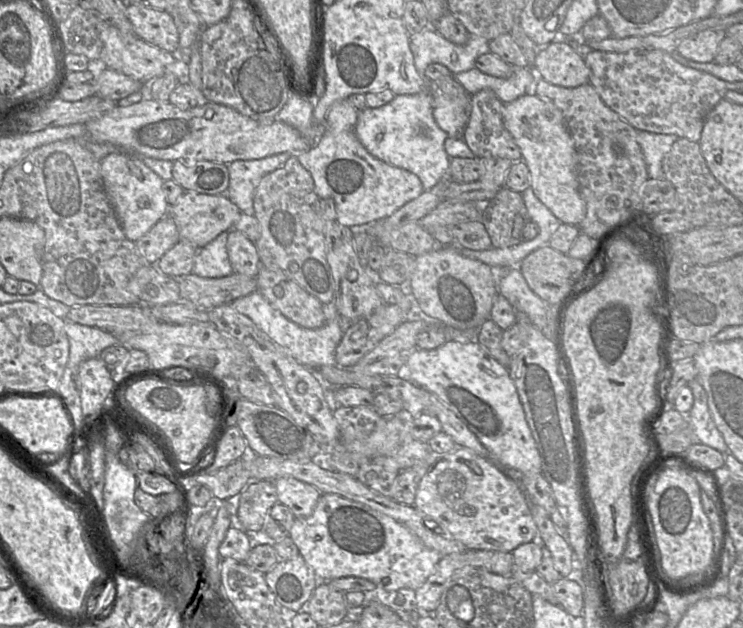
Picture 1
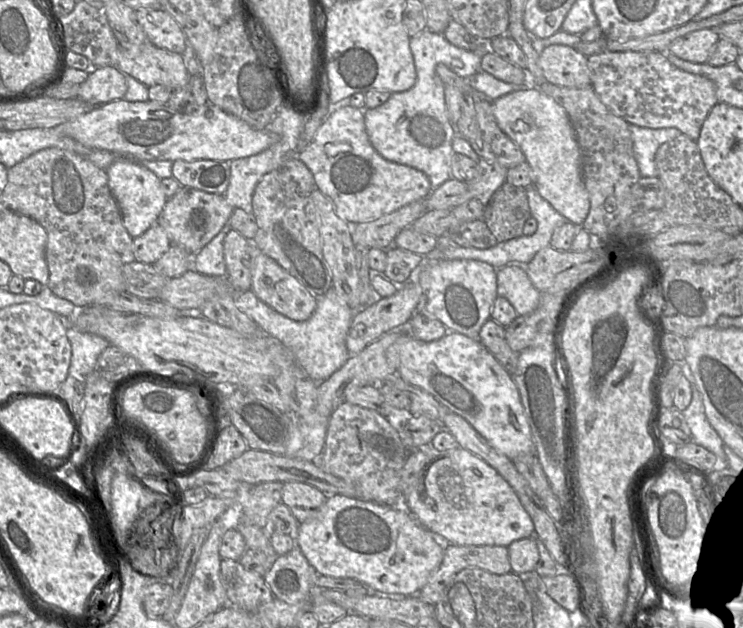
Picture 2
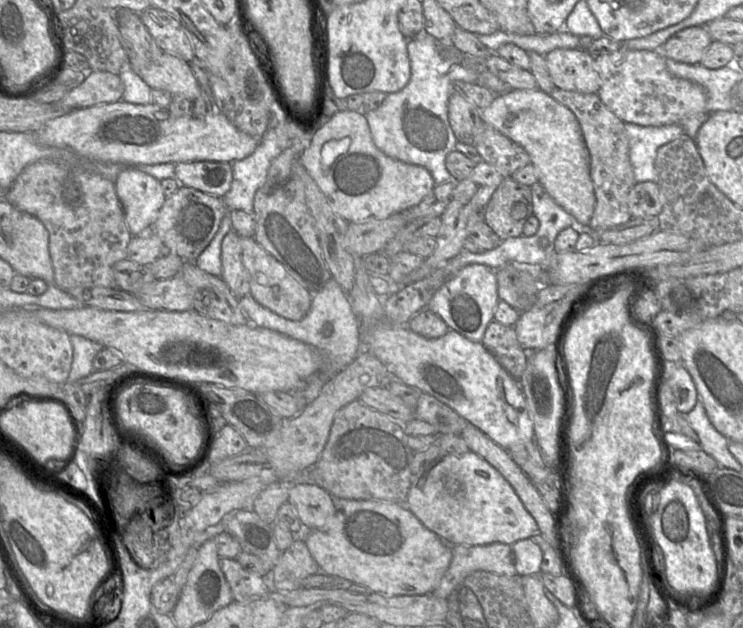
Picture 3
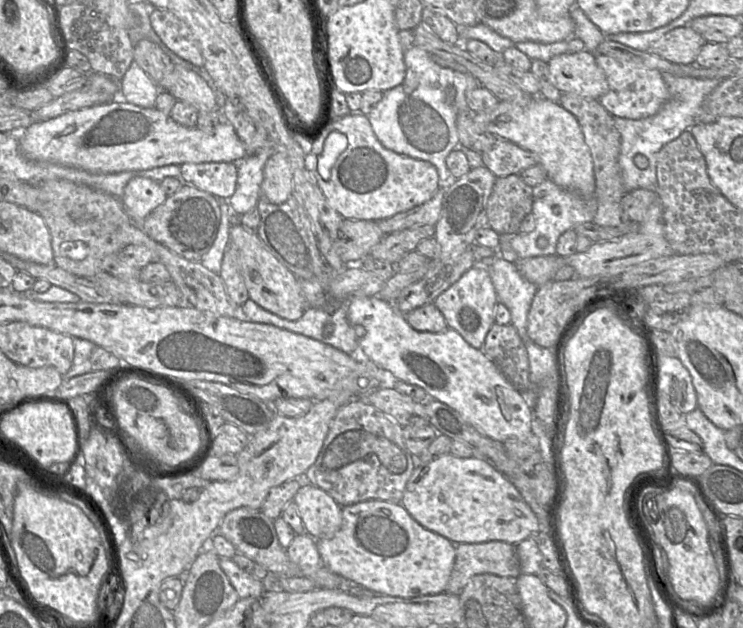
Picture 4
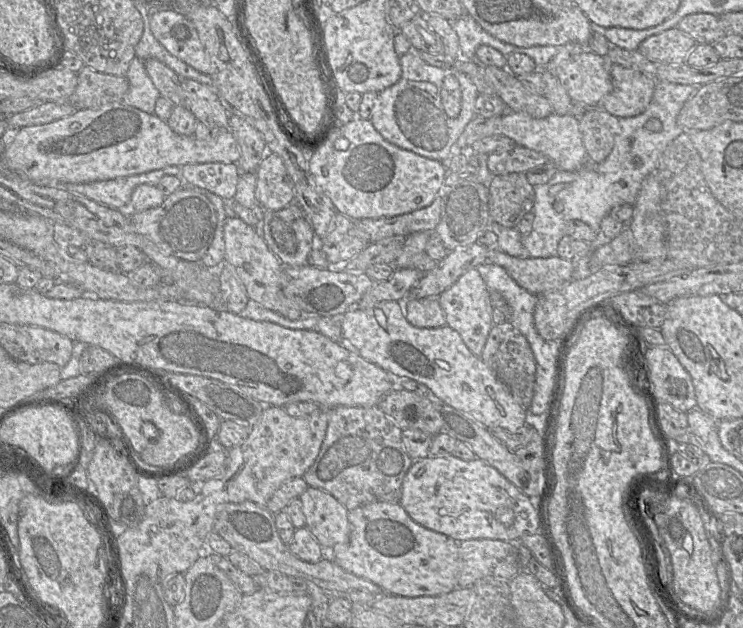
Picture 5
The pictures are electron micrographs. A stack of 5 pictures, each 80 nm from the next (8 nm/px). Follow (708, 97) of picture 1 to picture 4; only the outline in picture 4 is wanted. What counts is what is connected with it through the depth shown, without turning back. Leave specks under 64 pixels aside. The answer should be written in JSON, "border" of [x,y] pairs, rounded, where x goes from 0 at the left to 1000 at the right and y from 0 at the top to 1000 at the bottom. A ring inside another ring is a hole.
{"border":[[[802,86],[801,94],[817,127],[817,145],[806,161],[825,186],[849,191],[872,188],[882,183],[899,159],[900,146],[887,111],[872,108],[864,100],[832,97],[808,86]]]}

